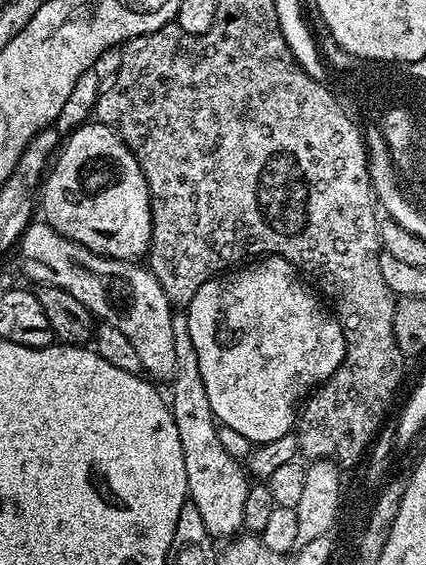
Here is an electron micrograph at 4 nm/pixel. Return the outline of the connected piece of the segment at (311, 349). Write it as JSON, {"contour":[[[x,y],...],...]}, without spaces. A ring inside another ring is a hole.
{"contour":[[[272,255],[251,263],[254,263],[251,267],[242,265],[204,281],[190,299],[188,318],[200,377],[204,377],[204,389],[214,418],[219,424],[242,433],[251,444],[261,445],[295,430],[300,400],[309,396],[315,385],[330,379],[338,366],[345,362],[346,334],[341,322],[314,296],[313,286],[288,260]]]}

